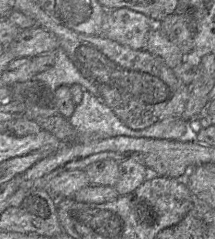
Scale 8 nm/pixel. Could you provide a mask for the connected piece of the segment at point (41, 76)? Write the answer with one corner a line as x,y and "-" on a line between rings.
61,47
55,51
54,65
46,71
36,73
33,79
44,83
53,92
62,85
79,84
92,95
99,97
96,86
81,74

